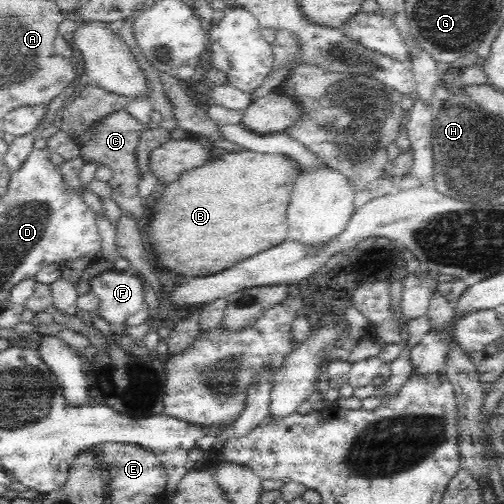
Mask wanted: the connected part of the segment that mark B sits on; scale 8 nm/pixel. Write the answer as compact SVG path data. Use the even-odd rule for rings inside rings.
M249 150L215 152L204 166L184 172L178 180L163 185L162 196L153 202L153 217L147 233L156 250L156 258L174 272L205 277L282 244L288 234L286 210L290 204L290 188L298 176L300 166L286 155Z

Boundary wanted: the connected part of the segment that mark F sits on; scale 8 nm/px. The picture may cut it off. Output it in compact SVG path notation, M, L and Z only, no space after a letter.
M109 269L93 281L91 292L101 301L103 312L98 313L105 319L119 327L129 316L134 315L146 307L146 292L144 280L134 271L117 273Z

